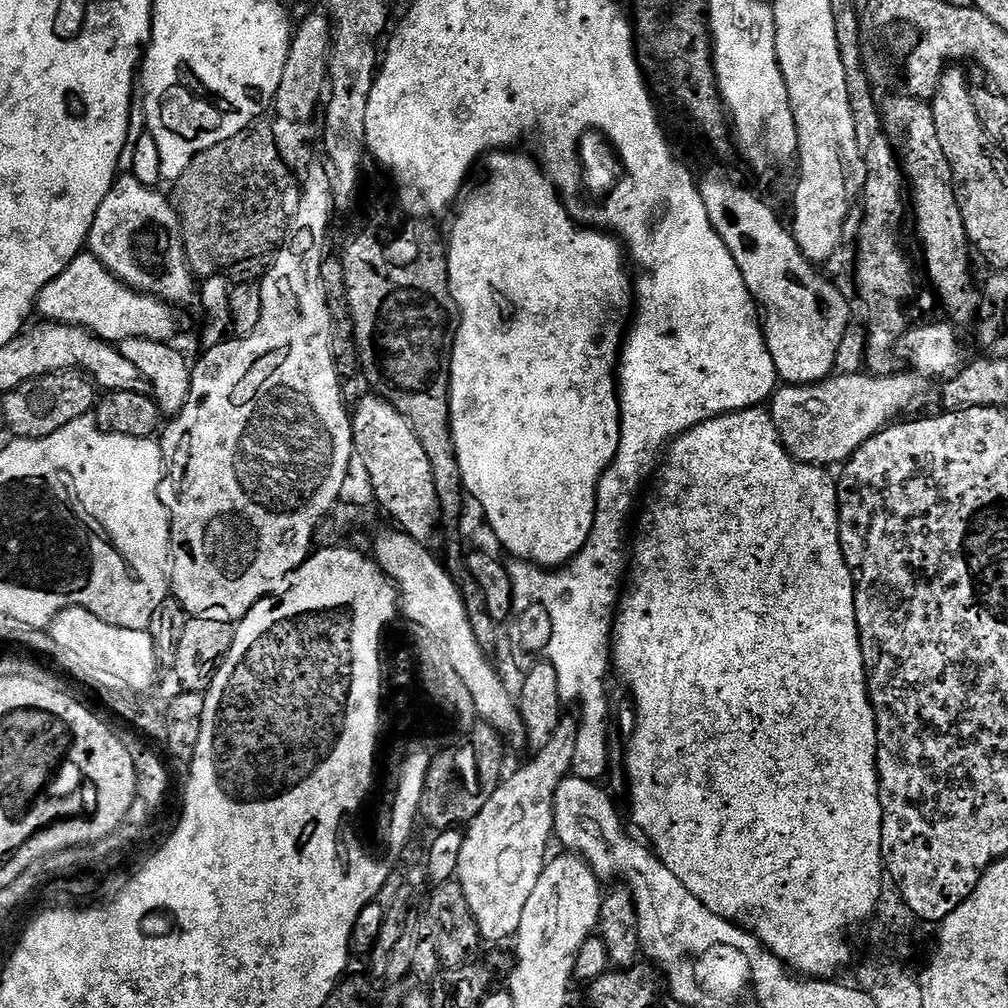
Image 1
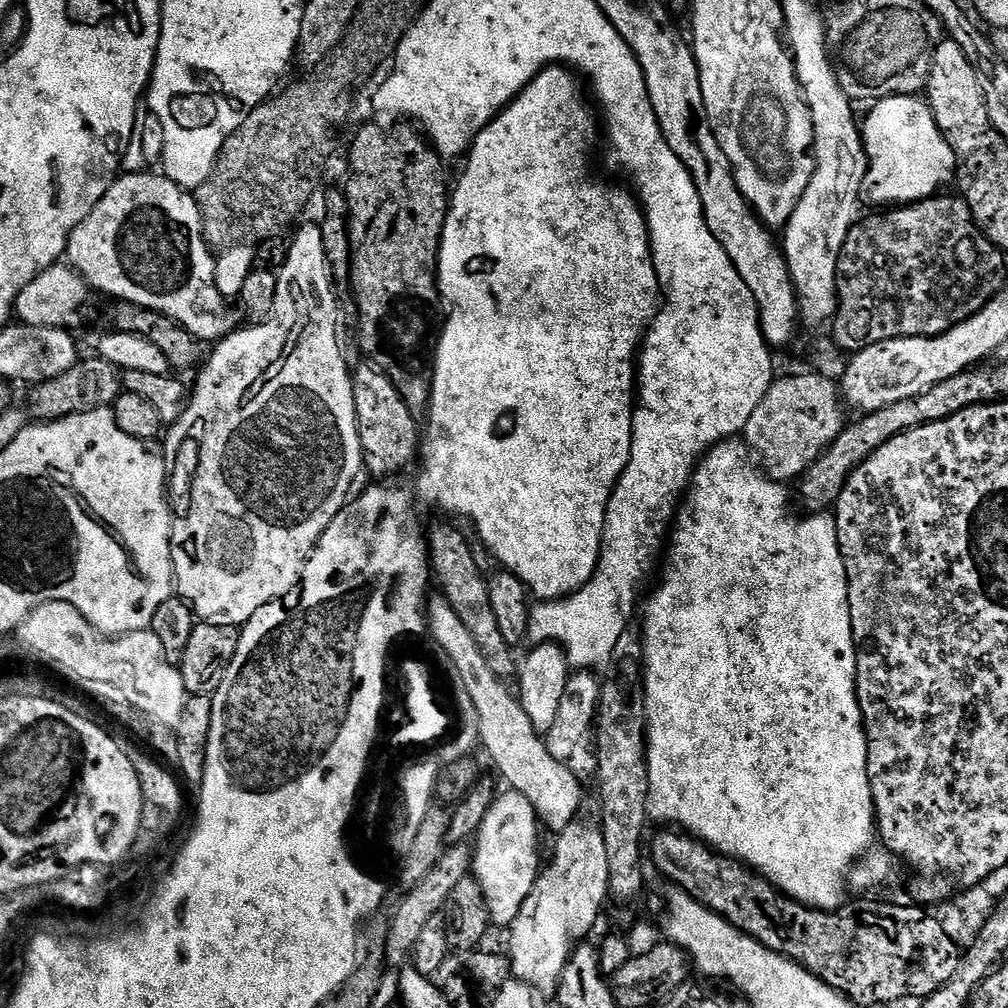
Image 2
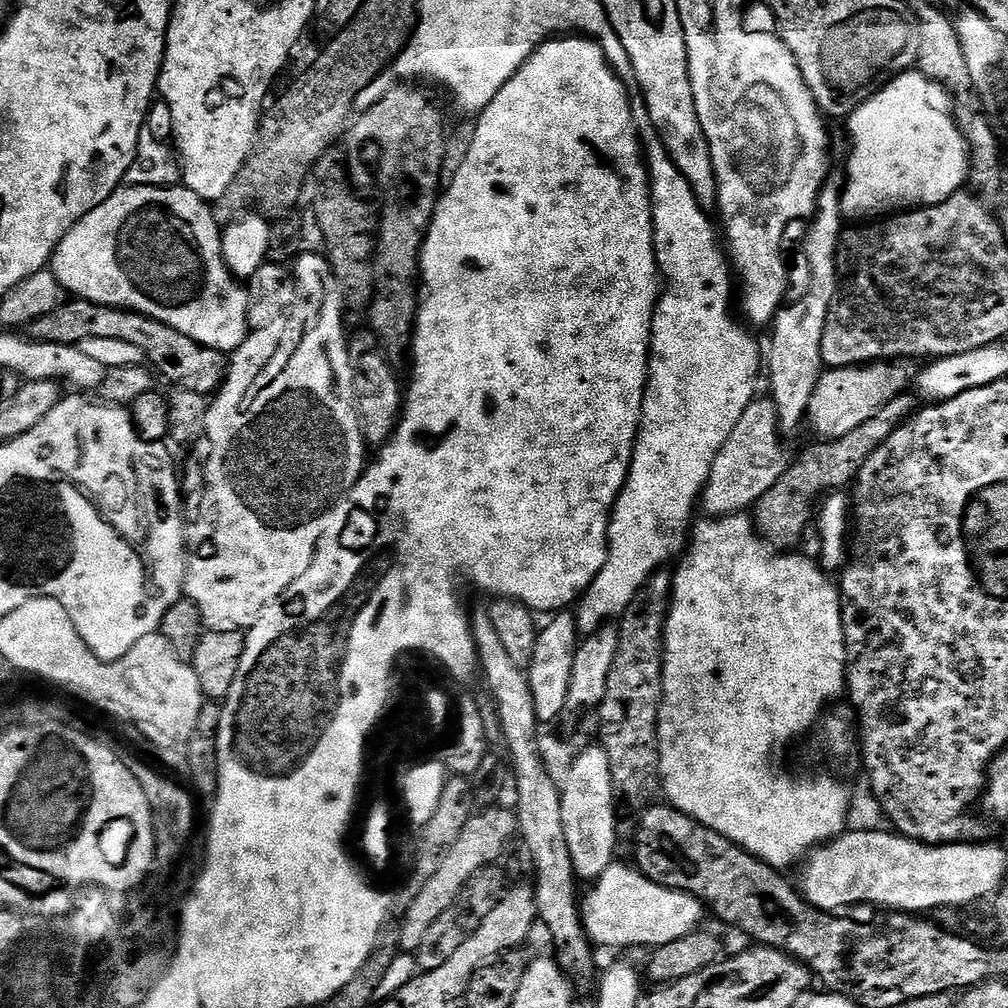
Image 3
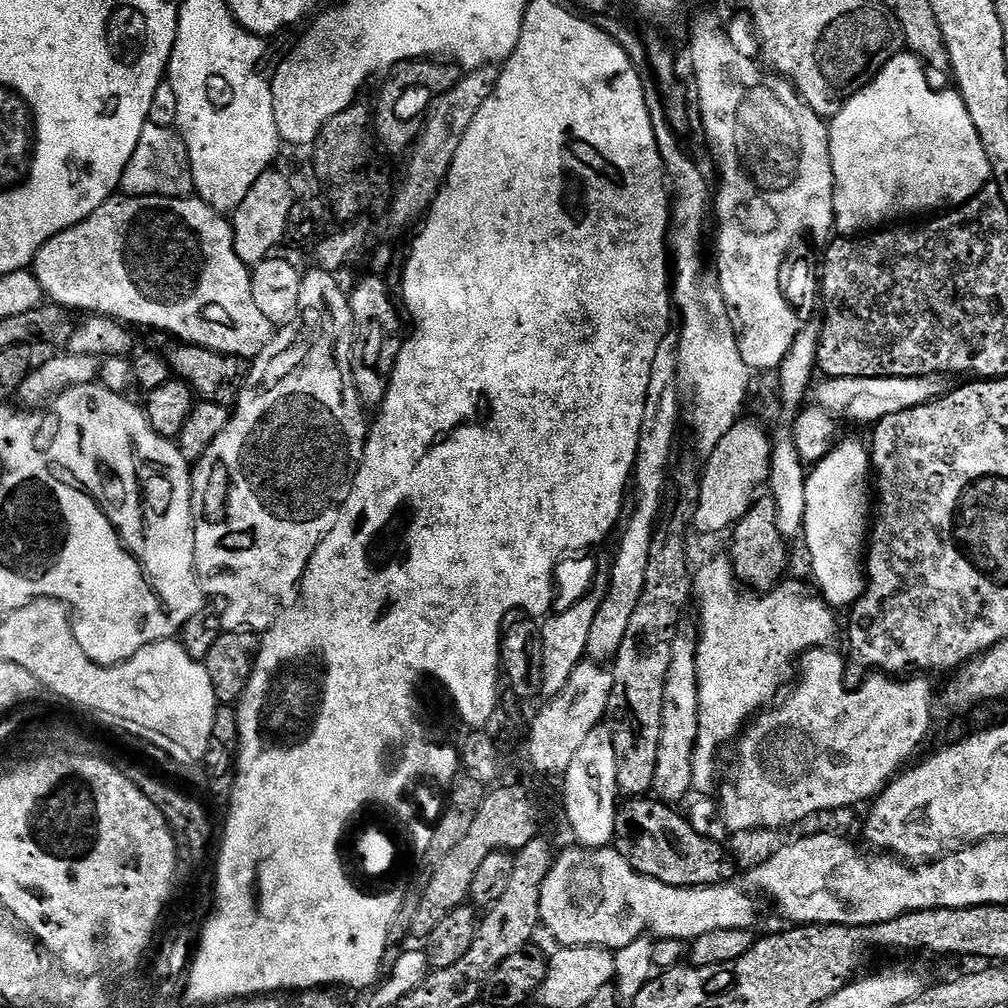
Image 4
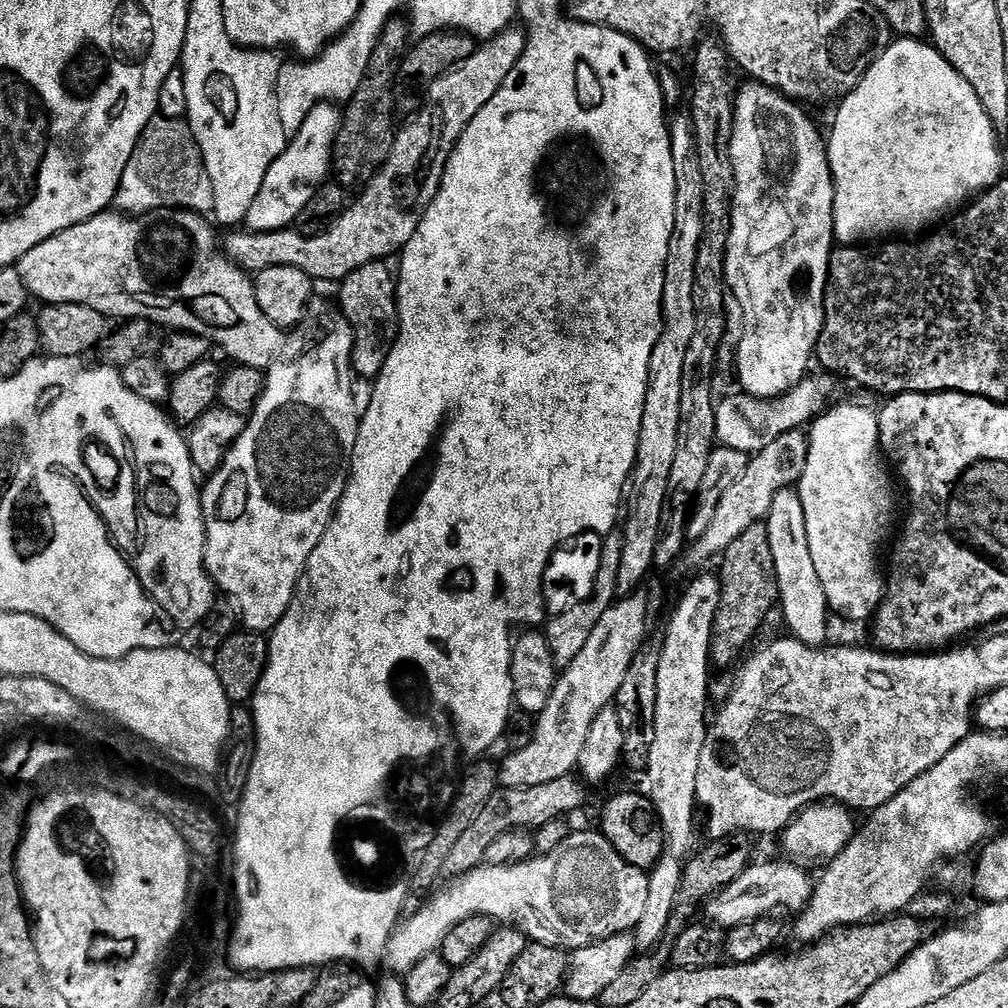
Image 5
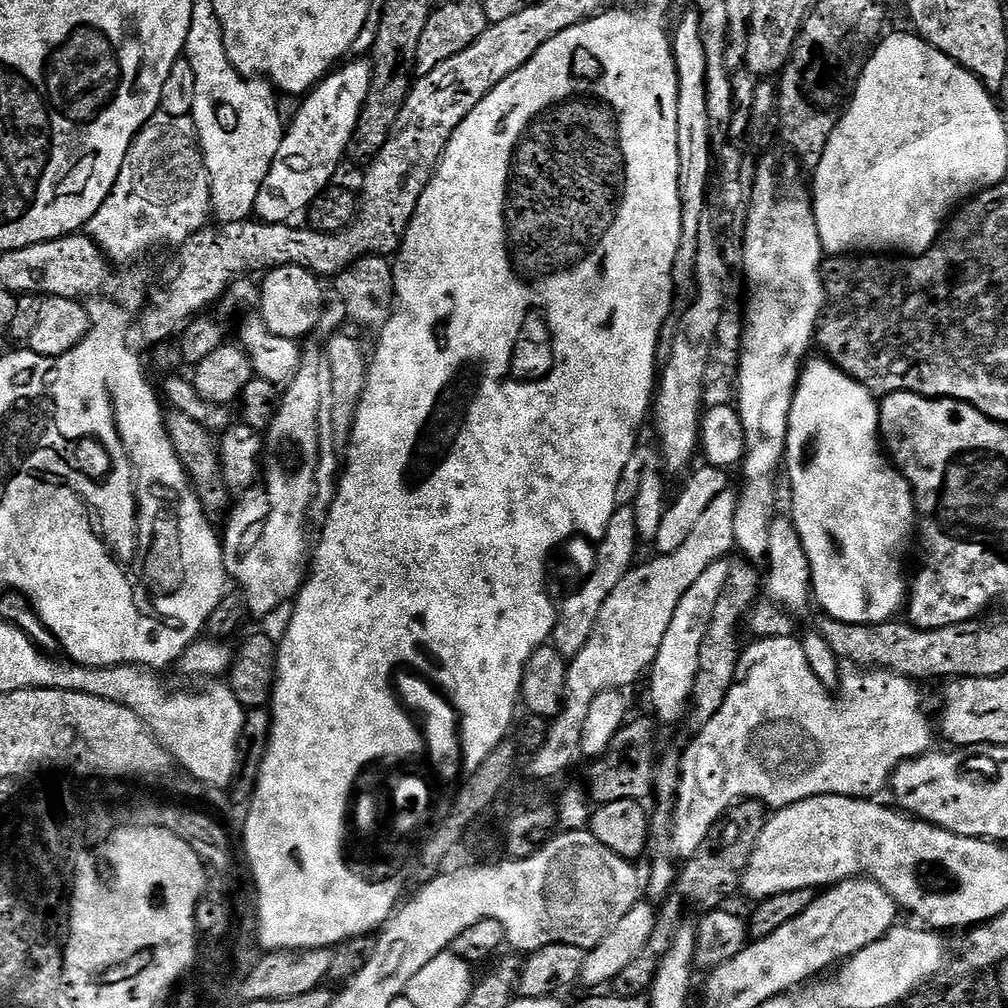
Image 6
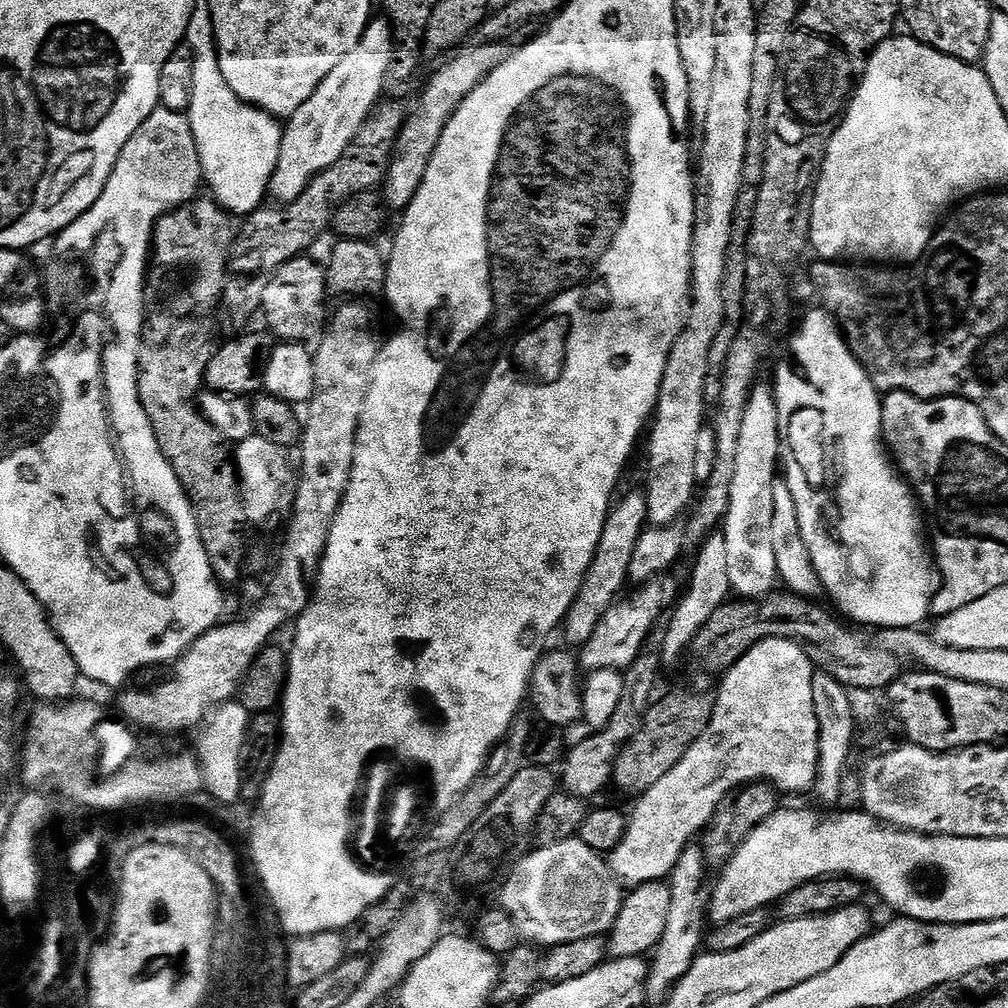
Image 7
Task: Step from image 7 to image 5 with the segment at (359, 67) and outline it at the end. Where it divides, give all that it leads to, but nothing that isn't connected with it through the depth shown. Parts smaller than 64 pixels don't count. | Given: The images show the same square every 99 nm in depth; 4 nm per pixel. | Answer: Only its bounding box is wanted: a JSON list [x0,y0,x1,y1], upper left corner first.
[245,103,341,232]

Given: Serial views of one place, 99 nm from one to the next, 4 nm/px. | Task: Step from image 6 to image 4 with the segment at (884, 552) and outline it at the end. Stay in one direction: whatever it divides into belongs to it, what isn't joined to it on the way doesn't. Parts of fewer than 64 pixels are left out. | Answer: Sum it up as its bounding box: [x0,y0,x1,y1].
[802,440,870,609]

